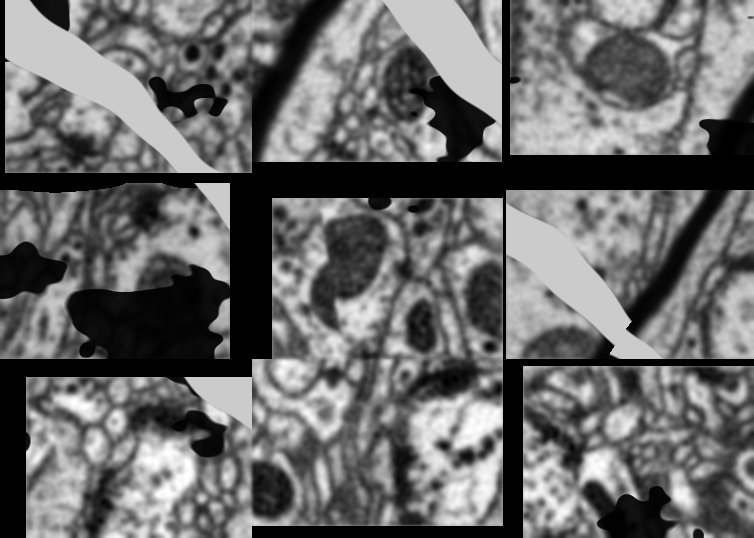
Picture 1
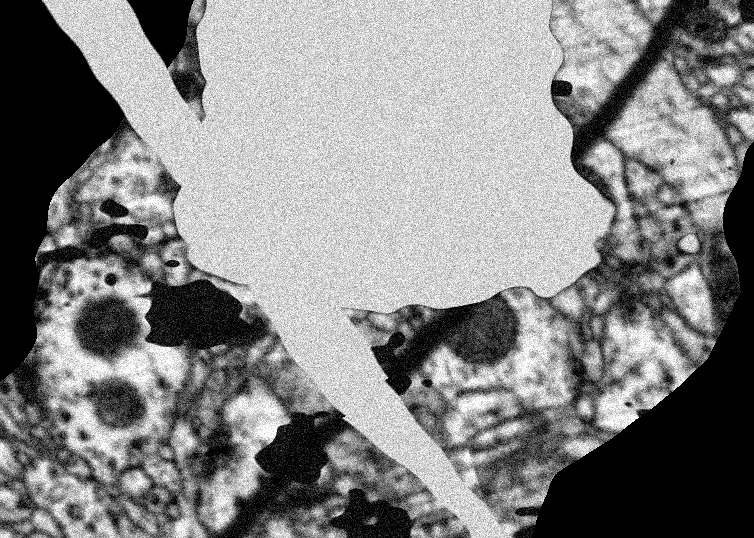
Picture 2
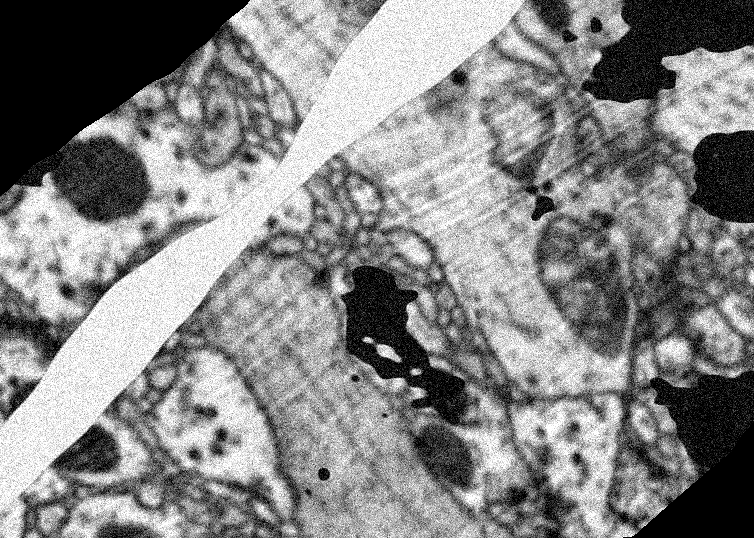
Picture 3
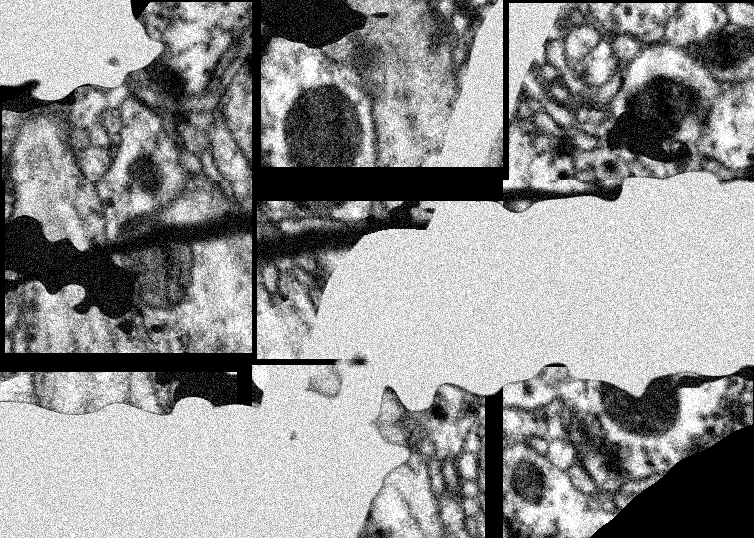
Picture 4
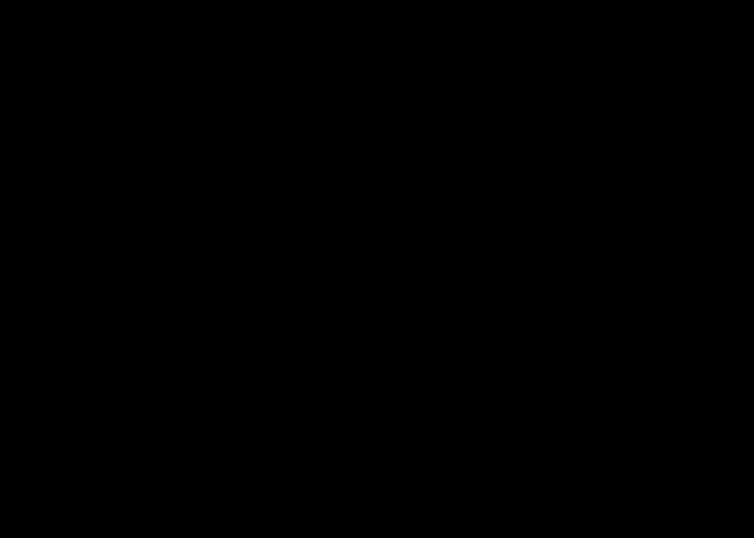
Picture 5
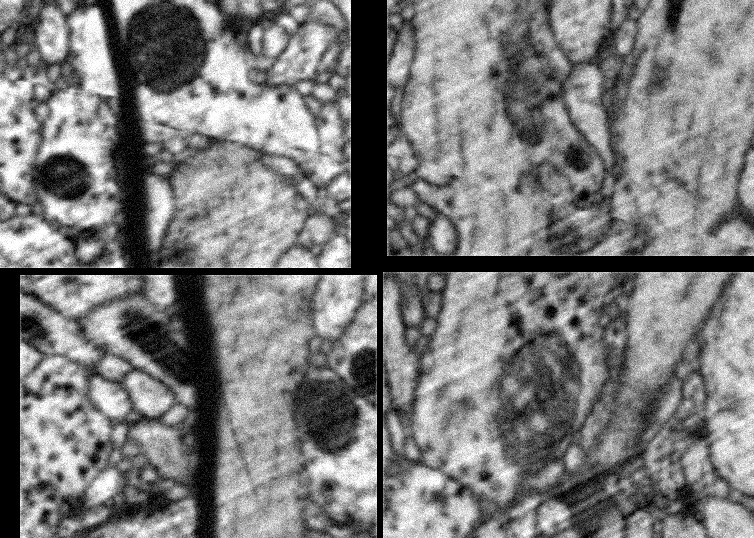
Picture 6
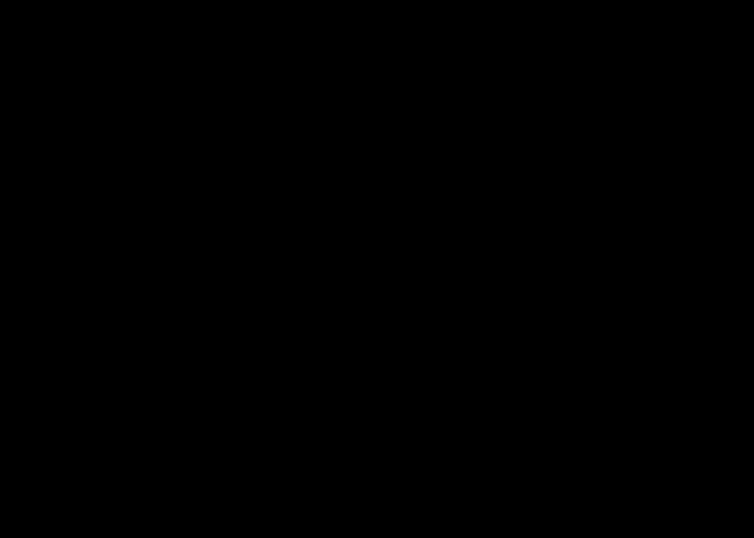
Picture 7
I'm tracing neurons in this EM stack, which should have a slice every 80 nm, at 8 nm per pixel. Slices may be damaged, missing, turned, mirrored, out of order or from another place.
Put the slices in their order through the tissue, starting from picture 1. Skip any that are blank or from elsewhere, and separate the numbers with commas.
1, 2, 4, 6, 3

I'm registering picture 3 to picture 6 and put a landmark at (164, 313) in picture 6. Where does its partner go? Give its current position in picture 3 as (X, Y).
(211, 527)

